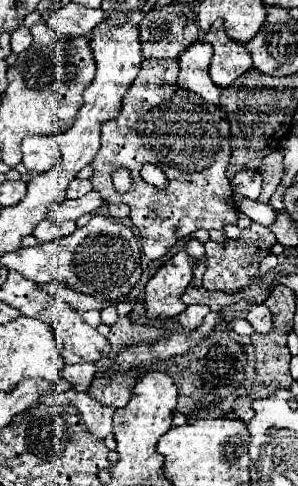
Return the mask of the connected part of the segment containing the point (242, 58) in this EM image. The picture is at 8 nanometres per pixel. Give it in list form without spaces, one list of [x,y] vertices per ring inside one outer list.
[[[221,20],[213,22],[211,30],[203,36],[203,40],[213,46],[209,74],[217,86],[221,88],[231,86],[243,72],[251,68],[253,62],[249,58],[249,52],[243,48],[241,42],[235,42],[225,34]]]

